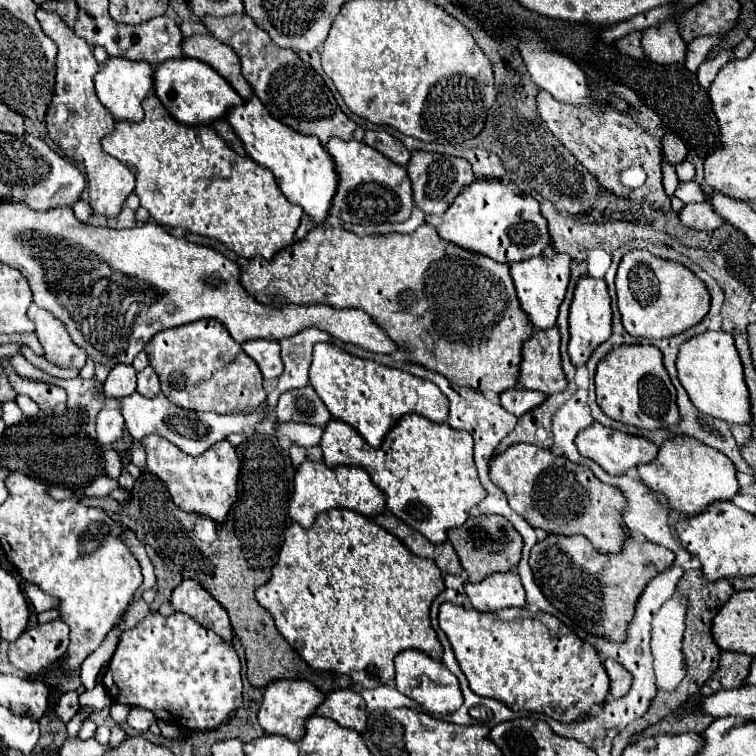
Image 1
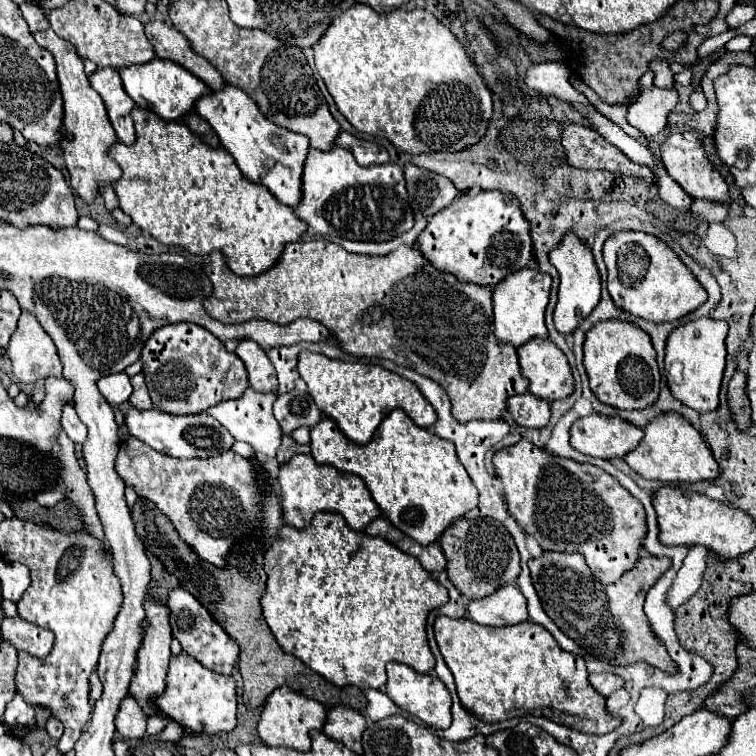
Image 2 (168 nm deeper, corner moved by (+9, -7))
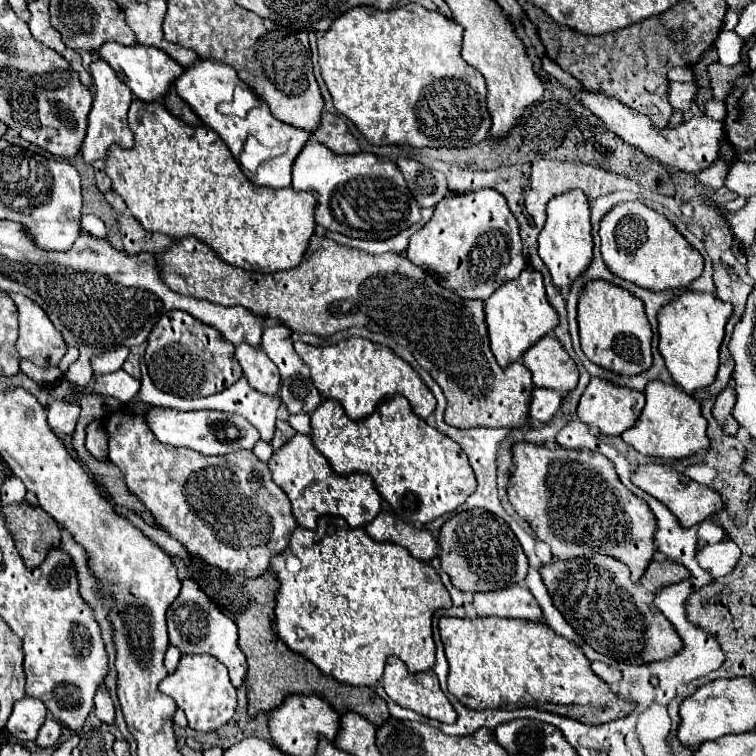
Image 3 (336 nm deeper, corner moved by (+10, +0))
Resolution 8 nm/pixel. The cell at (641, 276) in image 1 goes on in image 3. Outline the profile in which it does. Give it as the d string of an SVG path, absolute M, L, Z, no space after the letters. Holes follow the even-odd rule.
M628 200L616 204L600 220L602 258L606 266L620 278L632 280L634 284L648 290L668 290L690 284L702 274L702 254L688 244L688 240L668 222L666 216L658 214L640 200Z

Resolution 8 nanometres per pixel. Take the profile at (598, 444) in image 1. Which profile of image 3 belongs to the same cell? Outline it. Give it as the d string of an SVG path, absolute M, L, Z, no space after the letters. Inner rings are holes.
M592 378L580 398L578 418L588 426L598 428L602 434L620 436L624 430L628 430L638 420L642 408L644 408L644 394L642 392L638 392L634 388L626 388L626 386L616 386L612 382L602 380L602 378Z

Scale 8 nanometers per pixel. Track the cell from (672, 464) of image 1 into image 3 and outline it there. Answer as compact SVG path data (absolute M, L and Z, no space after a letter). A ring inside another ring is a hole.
M650 380L646 384L646 406L628 432L624 432L624 442L628 442L632 448L636 448L640 454L646 456L660 456L660 458L672 458L682 460L690 454L696 454L698 450L708 448L708 436L706 436L706 420L702 416L700 402L684 394L680 386L666 384L662 380Z

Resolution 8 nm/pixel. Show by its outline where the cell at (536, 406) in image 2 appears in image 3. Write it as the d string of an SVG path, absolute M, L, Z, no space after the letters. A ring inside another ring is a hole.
M534 388L532 402L530 402L530 416L540 422L550 422L562 406L562 396L554 390Z

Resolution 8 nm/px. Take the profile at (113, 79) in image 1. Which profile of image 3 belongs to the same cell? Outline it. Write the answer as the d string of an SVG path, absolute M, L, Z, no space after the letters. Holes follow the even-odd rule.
M94 58L90 64L90 70L92 70L96 90L94 90L92 110L88 116L88 132L86 132L84 146L82 146L82 158L86 164L92 164L94 160L106 158L108 148L112 144L118 144L122 148L132 148L132 144L134 144L134 134L126 122L126 112L128 112L128 106L132 102L132 92L118 80L116 72L104 60Z

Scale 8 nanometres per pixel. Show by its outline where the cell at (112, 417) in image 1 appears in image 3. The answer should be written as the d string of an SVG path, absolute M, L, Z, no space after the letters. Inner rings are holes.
M54 400L48 406L48 424L52 426L54 432L58 434L72 434L80 416L80 406L78 404L68 404L68 402L60 402Z

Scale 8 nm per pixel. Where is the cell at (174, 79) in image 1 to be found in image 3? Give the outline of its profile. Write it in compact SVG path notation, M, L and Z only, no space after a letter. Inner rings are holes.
M104 42L94 54L104 62L108 62L114 68L116 76L132 90L132 94L144 102L160 100L168 92L172 82L184 72L184 68L176 64L166 52L156 50L152 46L140 46L140 44L122 46L118 42Z

